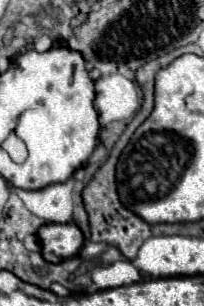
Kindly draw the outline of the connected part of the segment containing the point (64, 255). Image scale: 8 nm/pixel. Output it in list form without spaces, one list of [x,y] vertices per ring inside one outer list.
[[[48,223],[38,229],[38,241],[42,247],[40,251],[42,257],[50,263],[58,263],[78,255],[84,243],[84,235],[74,223],[68,223],[68,225]]]

